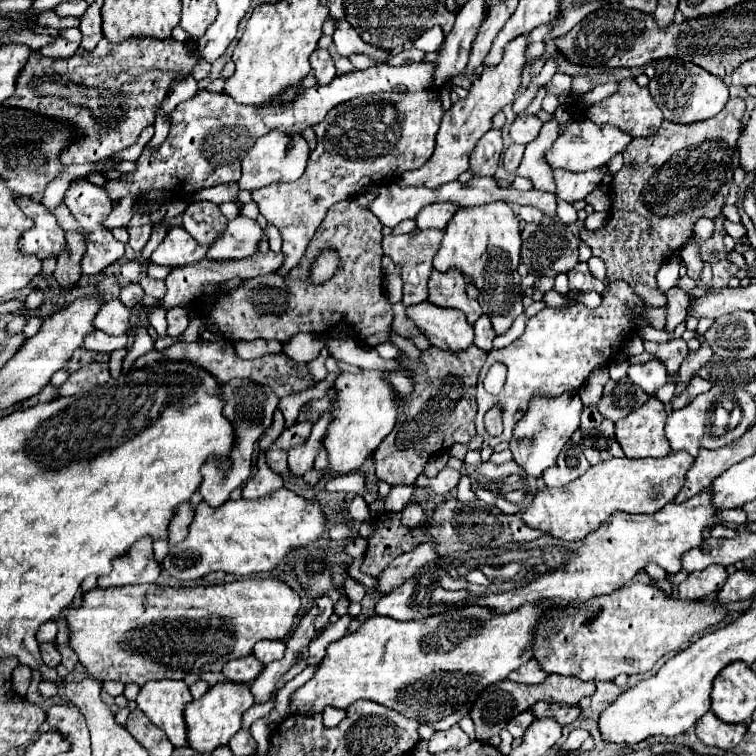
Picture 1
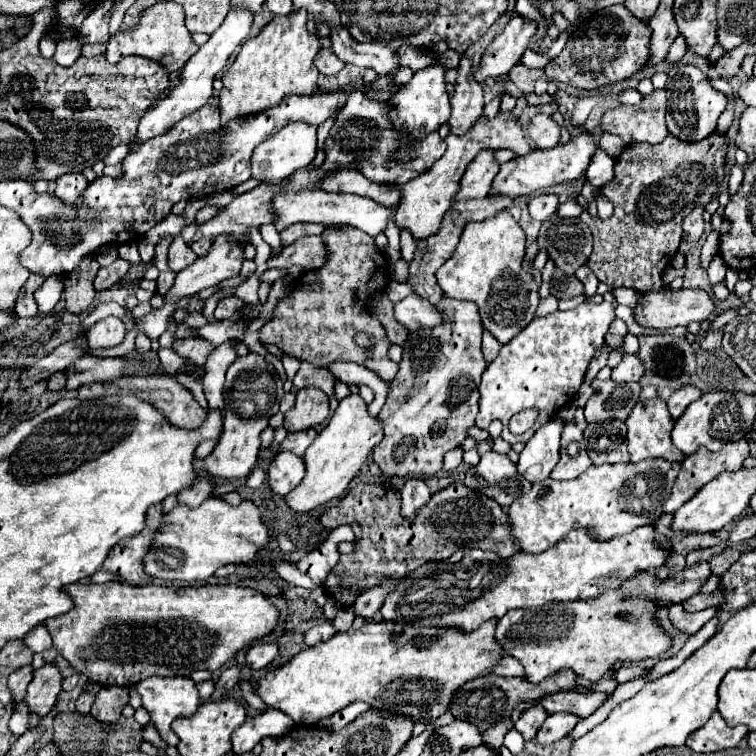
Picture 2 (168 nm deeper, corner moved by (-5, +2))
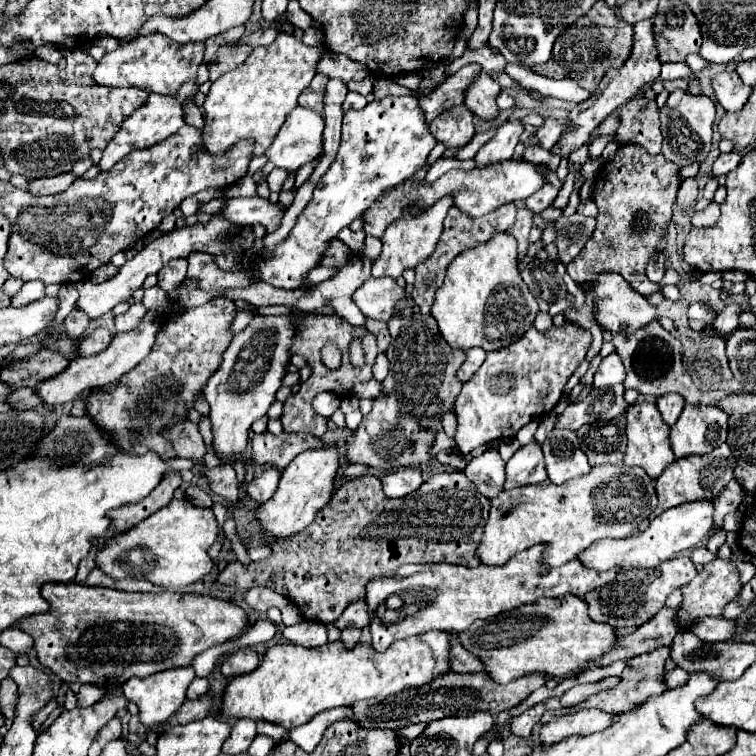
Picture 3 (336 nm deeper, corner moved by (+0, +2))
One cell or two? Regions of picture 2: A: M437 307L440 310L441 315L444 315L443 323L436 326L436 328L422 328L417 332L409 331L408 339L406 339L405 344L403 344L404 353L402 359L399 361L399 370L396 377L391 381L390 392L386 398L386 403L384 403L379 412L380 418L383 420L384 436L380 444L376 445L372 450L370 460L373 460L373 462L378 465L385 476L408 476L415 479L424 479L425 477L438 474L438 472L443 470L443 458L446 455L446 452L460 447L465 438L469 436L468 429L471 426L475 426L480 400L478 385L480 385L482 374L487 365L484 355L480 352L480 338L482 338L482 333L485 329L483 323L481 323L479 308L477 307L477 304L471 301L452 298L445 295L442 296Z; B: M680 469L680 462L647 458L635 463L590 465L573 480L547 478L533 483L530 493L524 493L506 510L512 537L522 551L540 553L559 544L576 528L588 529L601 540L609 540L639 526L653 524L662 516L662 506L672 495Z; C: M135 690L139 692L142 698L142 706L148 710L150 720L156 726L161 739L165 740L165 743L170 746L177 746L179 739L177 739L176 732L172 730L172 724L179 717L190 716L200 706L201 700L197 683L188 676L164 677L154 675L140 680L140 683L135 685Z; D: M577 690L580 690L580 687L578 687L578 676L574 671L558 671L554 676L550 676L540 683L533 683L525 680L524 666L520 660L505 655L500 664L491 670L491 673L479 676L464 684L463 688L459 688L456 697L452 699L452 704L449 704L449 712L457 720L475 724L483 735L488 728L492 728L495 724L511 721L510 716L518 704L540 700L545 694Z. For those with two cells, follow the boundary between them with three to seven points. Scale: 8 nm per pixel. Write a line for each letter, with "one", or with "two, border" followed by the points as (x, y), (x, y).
A: one
B: one
C: one
D: two, border (491, 673), (508, 676), (524, 678)

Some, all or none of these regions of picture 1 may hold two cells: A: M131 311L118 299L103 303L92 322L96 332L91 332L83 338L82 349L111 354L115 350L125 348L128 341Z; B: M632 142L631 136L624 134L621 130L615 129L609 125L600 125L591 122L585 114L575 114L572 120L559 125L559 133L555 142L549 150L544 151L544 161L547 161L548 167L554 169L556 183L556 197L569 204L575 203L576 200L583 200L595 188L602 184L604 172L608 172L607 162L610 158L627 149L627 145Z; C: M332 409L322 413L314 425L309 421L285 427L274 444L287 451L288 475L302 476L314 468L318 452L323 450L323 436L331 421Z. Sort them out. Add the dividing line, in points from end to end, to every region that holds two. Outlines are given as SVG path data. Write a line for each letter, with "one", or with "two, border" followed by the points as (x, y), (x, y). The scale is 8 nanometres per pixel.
A: two, border (96, 331), (101, 330), (112, 336), (126, 334)
B: two, border (605, 165), (598, 165), (593, 169), (582, 172), (574, 172), (565, 168), (554, 169)
C: two, border (314, 425), (303, 443), (286, 450)

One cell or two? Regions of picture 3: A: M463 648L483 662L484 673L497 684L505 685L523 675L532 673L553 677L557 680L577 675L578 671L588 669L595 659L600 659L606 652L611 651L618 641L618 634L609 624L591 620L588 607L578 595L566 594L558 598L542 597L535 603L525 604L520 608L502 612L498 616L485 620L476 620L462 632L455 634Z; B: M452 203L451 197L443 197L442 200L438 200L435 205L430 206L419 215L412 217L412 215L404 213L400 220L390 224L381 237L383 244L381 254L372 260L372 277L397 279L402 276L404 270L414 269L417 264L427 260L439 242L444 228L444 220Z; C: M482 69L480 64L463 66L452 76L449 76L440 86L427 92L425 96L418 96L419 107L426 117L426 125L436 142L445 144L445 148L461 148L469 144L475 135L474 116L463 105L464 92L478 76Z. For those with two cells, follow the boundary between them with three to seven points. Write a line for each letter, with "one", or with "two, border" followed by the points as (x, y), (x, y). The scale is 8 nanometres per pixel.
A: one
B: one
C: two, border (462, 105), (455, 105), (439, 113), (427, 124)

